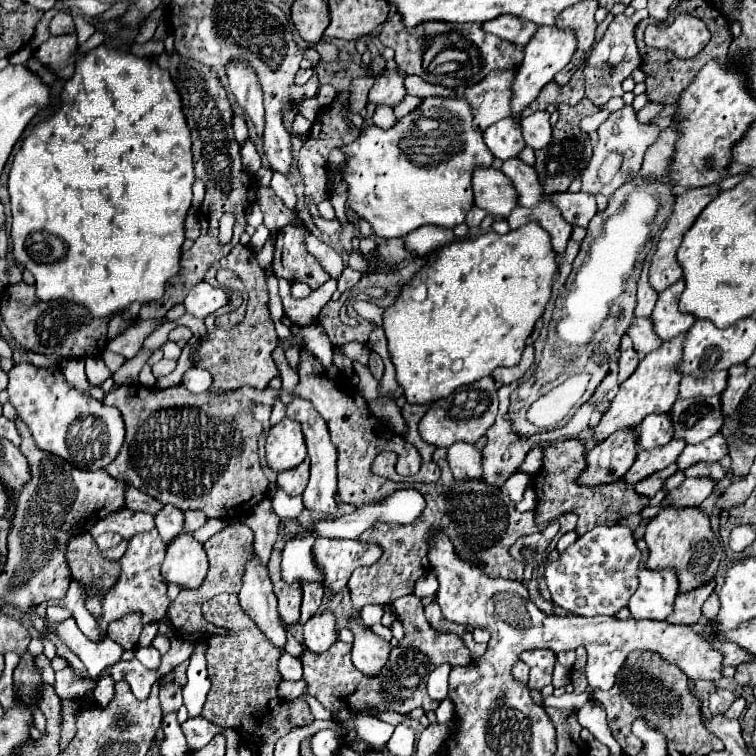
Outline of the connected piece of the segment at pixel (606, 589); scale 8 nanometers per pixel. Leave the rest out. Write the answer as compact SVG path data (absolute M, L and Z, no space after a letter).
M595 526L543 570L551 602L575 616L615 616L635 592L641 552L627 526Z

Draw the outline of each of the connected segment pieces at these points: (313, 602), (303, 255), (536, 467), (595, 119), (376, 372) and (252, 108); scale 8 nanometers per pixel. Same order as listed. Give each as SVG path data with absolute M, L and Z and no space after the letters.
M311 583L303 586L303 602L301 602L301 620L299 624L305 624L319 610L324 593L321 584Z
M285 226L277 234L273 270L279 278L285 278L289 282L305 282L311 288L319 288L330 279L329 274L323 272L315 262L315 258L307 254L307 248L303 246L303 230L293 226Z
M535 446L531 450L531 454L527 454L525 462L523 462L523 470L531 476L535 476L543 466L543 446Z
M603 108L599 114L585 118L585 120L581 122L581 128L583 128L583 130L587 130L587 132L597 132L597 128L599 128L607 118L609 118L609 110L607 110L607 108Z
M371 351L370 353L369 360L368 360L368 367L379 385L385 366L380 355L374 351Z
M235 58L227 64L227 78L229 78L229 88L233 92L233 96L237 98L239 106L247 112L247 116L251 118L257 134L263 134L263 94L261 94L261 86L257 80L255 70L249 66L247 60Z

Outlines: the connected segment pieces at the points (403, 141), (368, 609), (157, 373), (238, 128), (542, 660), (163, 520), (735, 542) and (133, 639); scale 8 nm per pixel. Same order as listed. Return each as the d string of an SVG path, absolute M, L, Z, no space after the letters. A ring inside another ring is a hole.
M429 96L425 98L413 112L399 118L397 124L389 130L383 130L375 124L361 130L359 138L341 148L343 160L343 180L347 182L347 204L349 208L363 220L367 220L373 228L373 234L379 238L401 238L411 230L423 224L435 224L443 228L455 228L465 222L467 212L473 208L473 190L471 190L471 174L475 168L491 166L493 154L487 150L481 130L473 126L473 112L465 98L441 98ZM421 122L429 124L431 132L421 130Z
M369 604L360 610L360 619L367 627L380 623L383 616L383 606L377 604Z
M161 360L161 362L157 362L155 366L153 366L153 376L155 378L163 378L163 376L167 376L167 374L171 374L173 370L175 370L175 360Z
M233 114L233 132L235 132L235 140L239 144L243 144L247 140L247 124L241 114Z
M529 650L527 654L521 654L519 660L523 660L531 668L529 676L531 688L541 690L543 686L551 684L553 664L555 664L555 654L551 650Z
M165 504L155 514L155 528L159 530L161 538L169 542L171 538L175 538L175 534L183 532L183 512L171 504Z
M739 526L731 530L729 536L729 546L733 552L741 552L745 550L745 534L751 534L751 526Z
M125 616L115 620L107 628L107 636L123 650L131 650L137 644L137 616Z

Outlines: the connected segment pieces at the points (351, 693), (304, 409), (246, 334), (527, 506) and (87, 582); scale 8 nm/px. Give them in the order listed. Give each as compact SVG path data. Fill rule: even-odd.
M409 594L407 598L399 598L393 602L397 610L397 620L405 628L405 638L391 650L387 666L383 668L383 674L375 678L367 678L355 670L351 662L351 644L337 642L323 654L311 654L309 650L303 652L303 680L309 686L309 694L315 696L325 708L335 710L341 720L341 712L361 712L369 714L367 706L377 706L381 712L399 712L407 714L415 708L423 708L425 712L435 710L439 706L439 700L433 700L427 694L427 678L429 674L443 662L451 666L467 666L471 664L469 650L455 638L455 634L437 634L423 614L423 604L417 596Z
M293 398L293 402L287 406L287 418L301 424L305 444L307 444L307 456L311 458L311 478L309 478L309 484L307 484L307 488L303 492L303 504L311 512L325 514L325 516L335 516L337 514L337 504L335 504L335 494L337 494L337 468L335 468L337 450L329 440L327 424L319 416L319 412L313 408L313 404L309 400L303 400L303 398Z
M237 244L237 246L231 250L229 256L225 256L223 260L219 260L215 272L217 272L219 268L231 268L231 270L235 270L235 272L239 274L239 278L243 280L243 284L245 284L245 288L247 288L247 292L249 292L247 314L245 314L243 322L239 322L239 324L237 324L235 328L231 328L231 330L221 330L221 328L217 328L217 326L215 326L215 314L207 316L207 318L205 318L207 334L201 336L201 340L199 340L199 352L197 352L195 364L201 366L201 368L205 368L205 370L213 376L213 384L211 384L211 388L207 390L207 394L211 394L211 396L217 394L217 392L237 390L237 388L241 388L241 386L253 386L253 388L257 388L257 390L263 390L263 388L267 388L269 380L279 374L279 370L277 370L277 366L275 366L275 362L273 362L273 358L271 358L271 352L273 352L273 348L277 346L277 333L268 308L268 289L266 287L266 281L263 279L265 278L264 270L259 266L255 252L253 252L249 246L243 246L243 244Z
M527 488L525 492L525 498L515 506L519 512L527 512L527 510L533 510L537 506L537 496L533 492L533 488Z
M77 534L77 536L73 536L73 538L67 542L67 554L65 554L65 558L67 558L67 564L69 564L69 568L71 568L71 578L77 580L77 582L85 588L85 608L87 608L97 620L99 620L101 614L103 614L103 608L101 608L103 592L107 592L107 590L117 582L117 576L121 574L121 566L119 566L117 560L123 556L127 545L128 542L122 540L115 548L99 552L91 534Z

